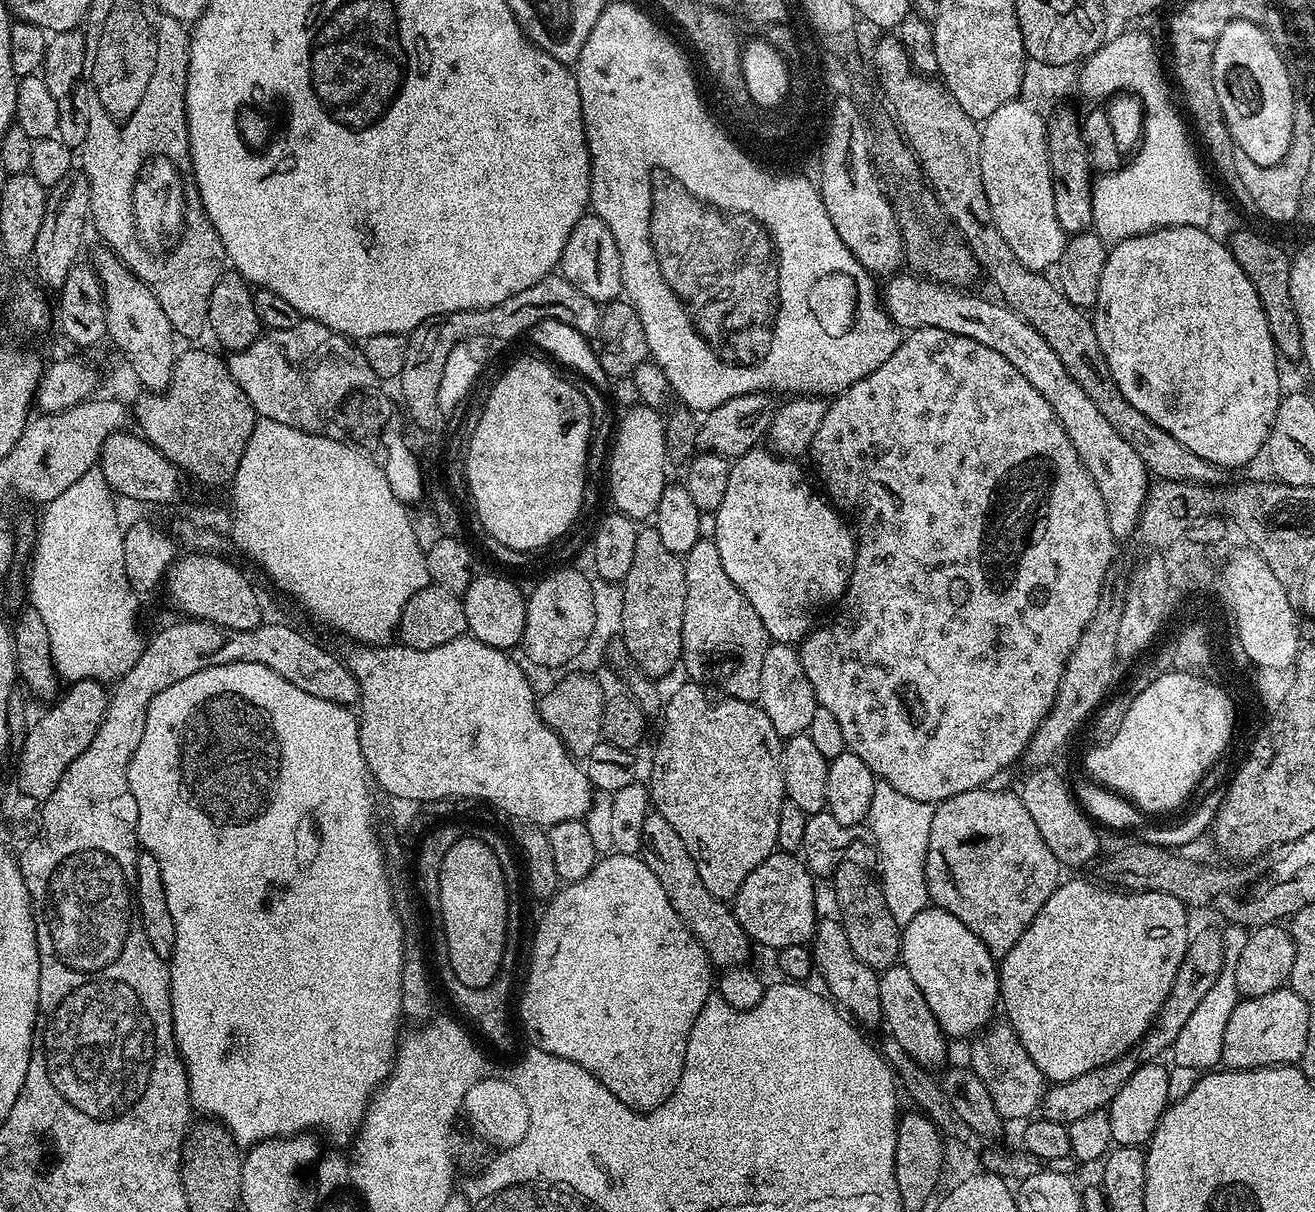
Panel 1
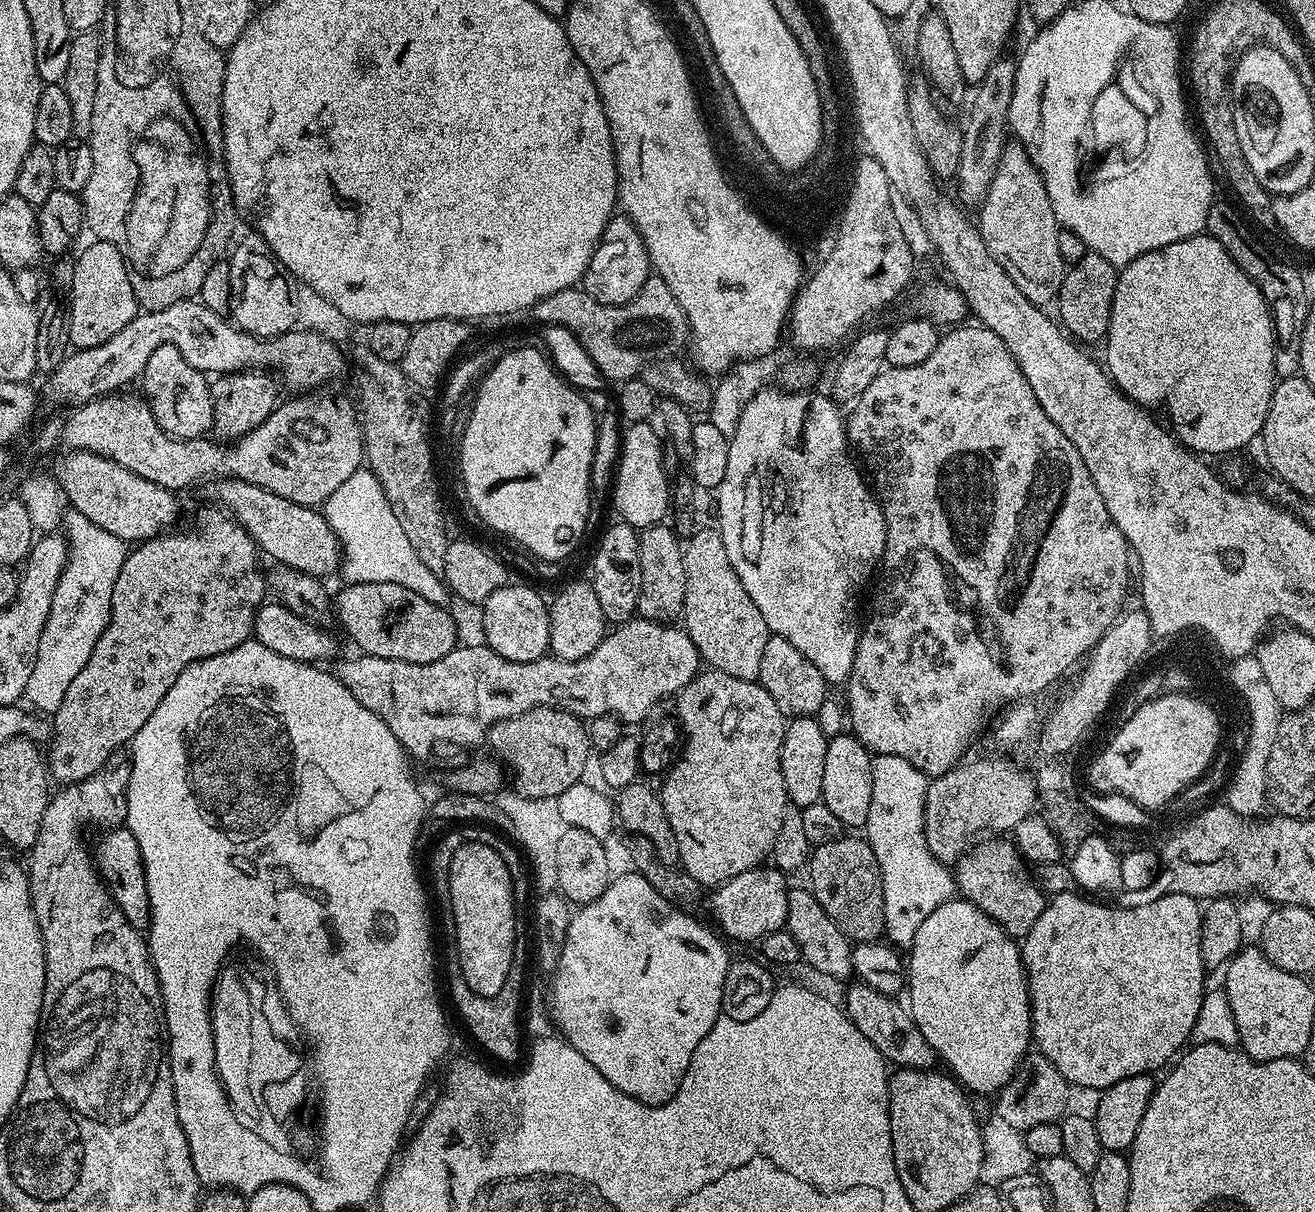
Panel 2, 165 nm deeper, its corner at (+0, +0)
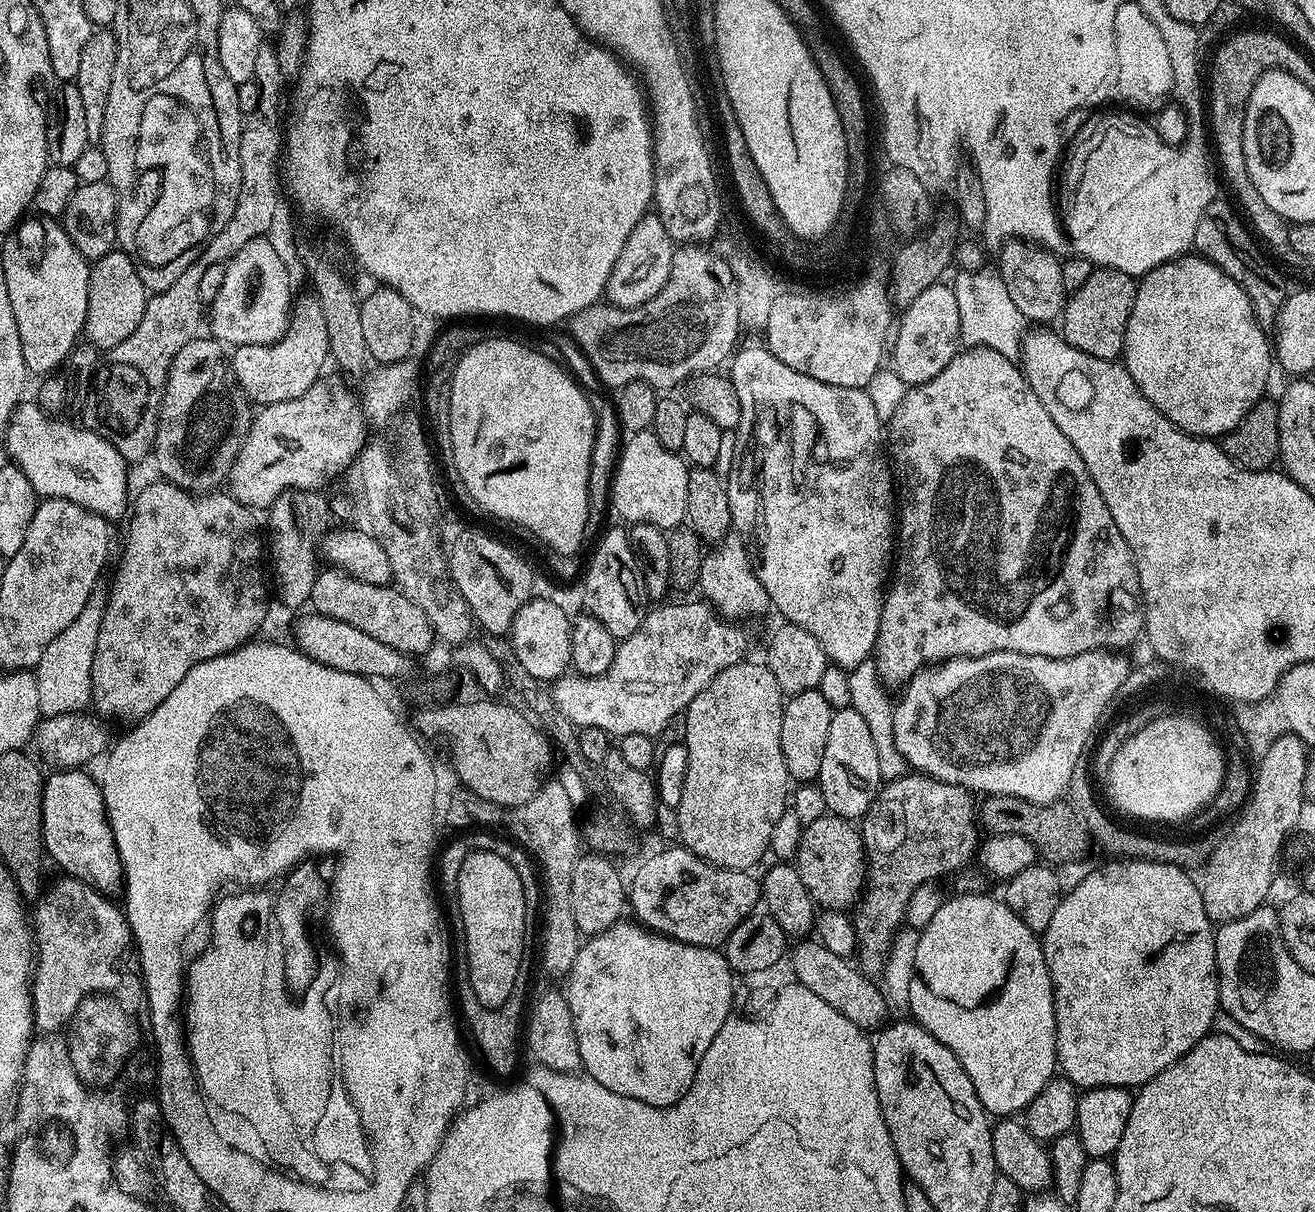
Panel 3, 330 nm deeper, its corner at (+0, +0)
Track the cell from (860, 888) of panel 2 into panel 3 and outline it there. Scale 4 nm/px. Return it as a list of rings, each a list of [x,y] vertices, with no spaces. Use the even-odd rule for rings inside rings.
[[[826,814],[818,818],[818,822],[804,825],[794,865],[801,875],[802,885],[806,886],[806,890],[821,909],[851,909],[865,891],[866,853],[860,830],[853,821],[843,820],[841,816]]]

